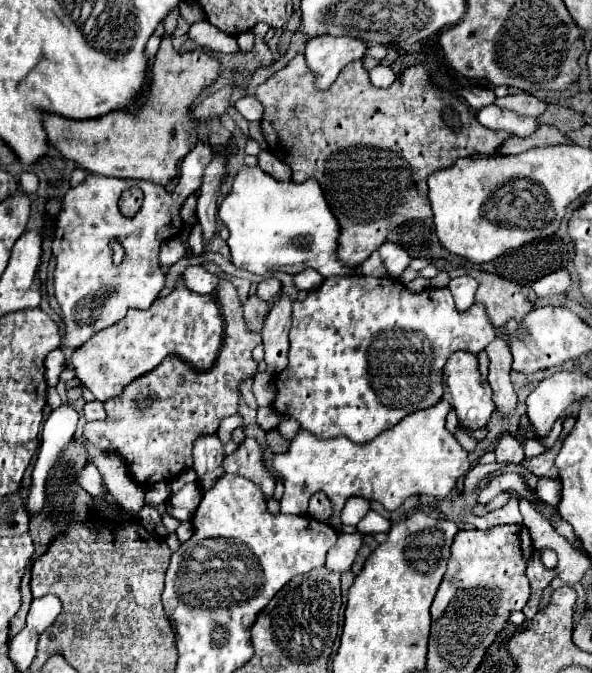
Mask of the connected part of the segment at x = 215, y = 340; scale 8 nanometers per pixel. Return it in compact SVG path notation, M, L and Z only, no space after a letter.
M183 276L177 278L175 288L171 290L169 296L157 298L151 308L147 310L129 310L123 320L117 324L97 332L91 340L87 340L81 348L77 348L71 354L71 366L75 368L77 378L93 392L93 396L101 402L107 398L119 396L119 392L135 380L139 374L151 372L161 364L163 358L167 356L177 356L185 362L189 362L197 370L209 370L215 364L215 358L223 346L223 334L225 334L225 322L221 316L221 308L217 304L217 298L213 294L197 294L185 286Z

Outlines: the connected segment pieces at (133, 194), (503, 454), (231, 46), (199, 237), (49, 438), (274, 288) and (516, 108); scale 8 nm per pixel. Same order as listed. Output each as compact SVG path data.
M127 188L121 198L119 198L119 208L123 216L135 216L137 210L141 208L143 202L143 192L139 188Z
M505 432L495 448L495 456L497 456L497 464L519 464L523 460L523 448L517 442L517 438L509 432Z
M207 20L195 22L195 24L189 28L187 38L193 40L197 46L201 46L201 48L205 48L205 50L211 50L211 52L233 54L233 52L239 50L235 36L231 36L231 34L215 28L215 26L209 24Z
M193 224L191 234L189 234L189 246L193 248L193 254L201 254L203 252L203 232L201 232L201 224Z
M63 404L52 411L43 424L43 438L39 448L39 458L33 470L33 484L27 496L27 514L29 518L35 516L43 508L45 502L45 482L51 470L59 464L63 448L73 440L75 426L77 426L77 411L69 404Z
M269 278L257 284L257 296L261 300L273 300L279 294L279 290L281 290L281 282L275 278Z
M517 92L517 94L509 94L505 98L497 98L495 104L499 108L511 110L521 116L531 116L531 118L539 118L547 110L547 102L535 98L533 94L527 94L527 92Z

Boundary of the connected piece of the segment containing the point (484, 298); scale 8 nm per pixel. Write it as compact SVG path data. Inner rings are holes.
M465 268L449 272L451 278L461 276L461 274L469 274L477 280L479 288L475 294L475 302L485 306L487 316L495 328L503 328L507 318L521 320L527 312L531 312L533 302L537 298L533 288L509 282L509 280L489 274L489 272L465 270Z

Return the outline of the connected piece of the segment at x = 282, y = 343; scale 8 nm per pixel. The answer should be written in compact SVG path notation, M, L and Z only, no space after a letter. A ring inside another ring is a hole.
M279 296L265 318L263 326L263 348L265 364L269 374L277 374L287 368L287 350L289 350L289 328L291 328L291 310L293 300L289 296Z

